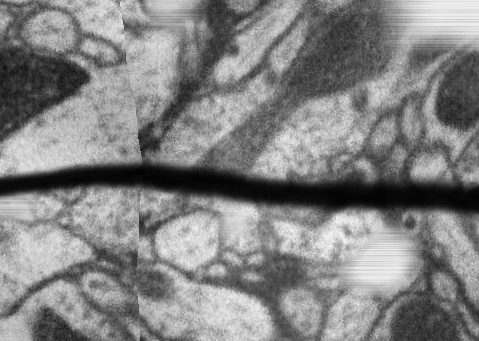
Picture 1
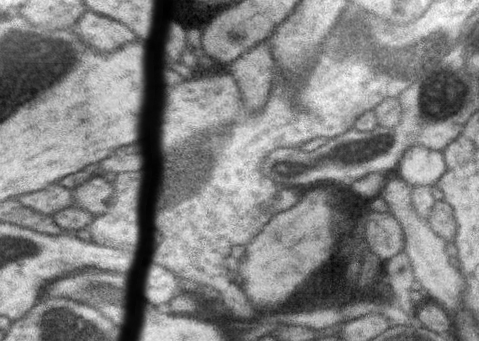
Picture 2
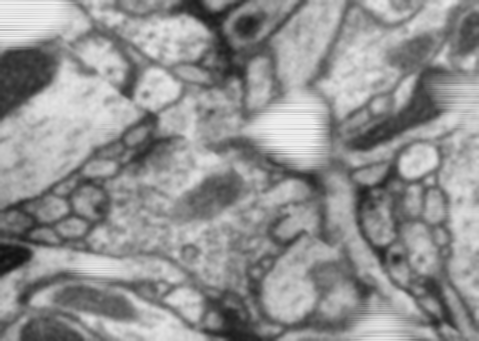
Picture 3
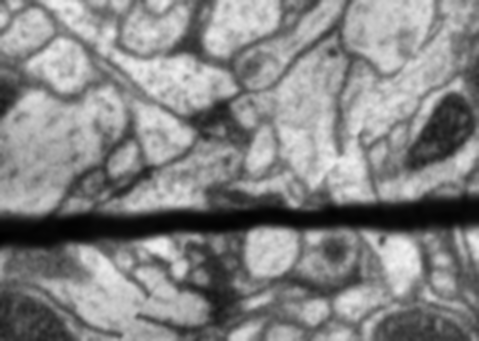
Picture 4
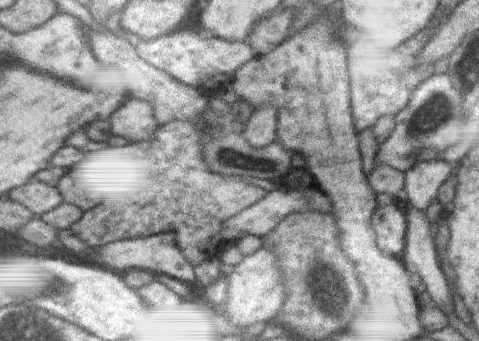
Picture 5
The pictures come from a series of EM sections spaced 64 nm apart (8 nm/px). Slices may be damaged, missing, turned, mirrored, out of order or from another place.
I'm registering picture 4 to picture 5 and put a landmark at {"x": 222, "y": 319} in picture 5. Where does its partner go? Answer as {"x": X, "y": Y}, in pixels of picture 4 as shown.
{"x": 228, "y": 285}

